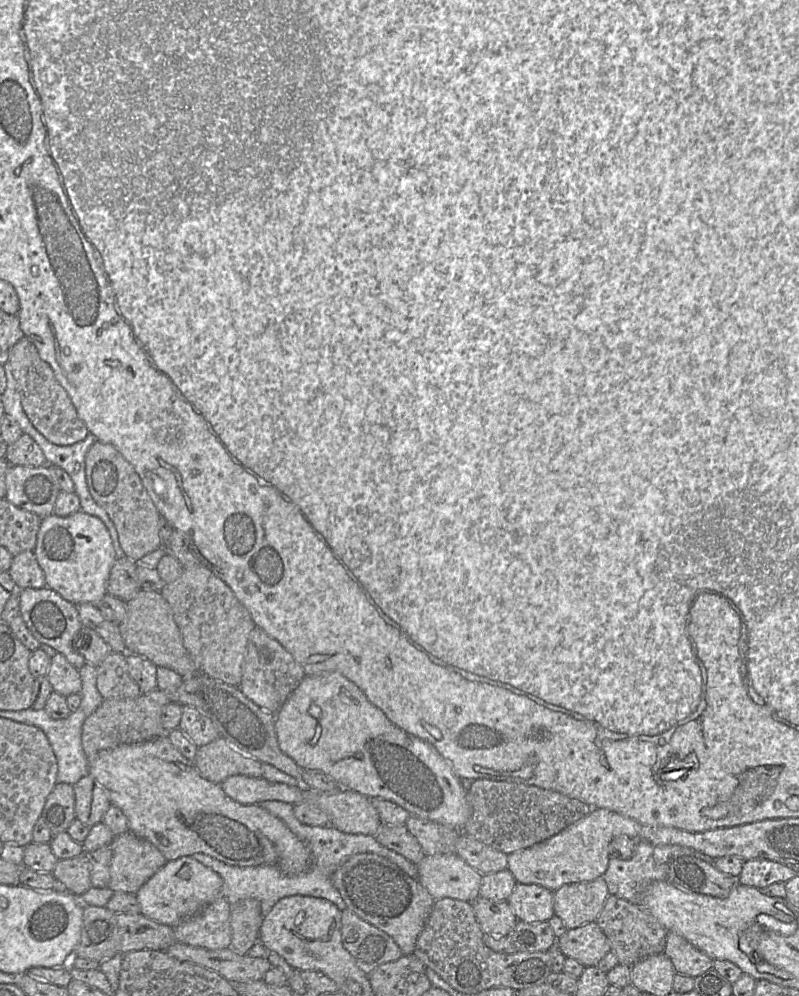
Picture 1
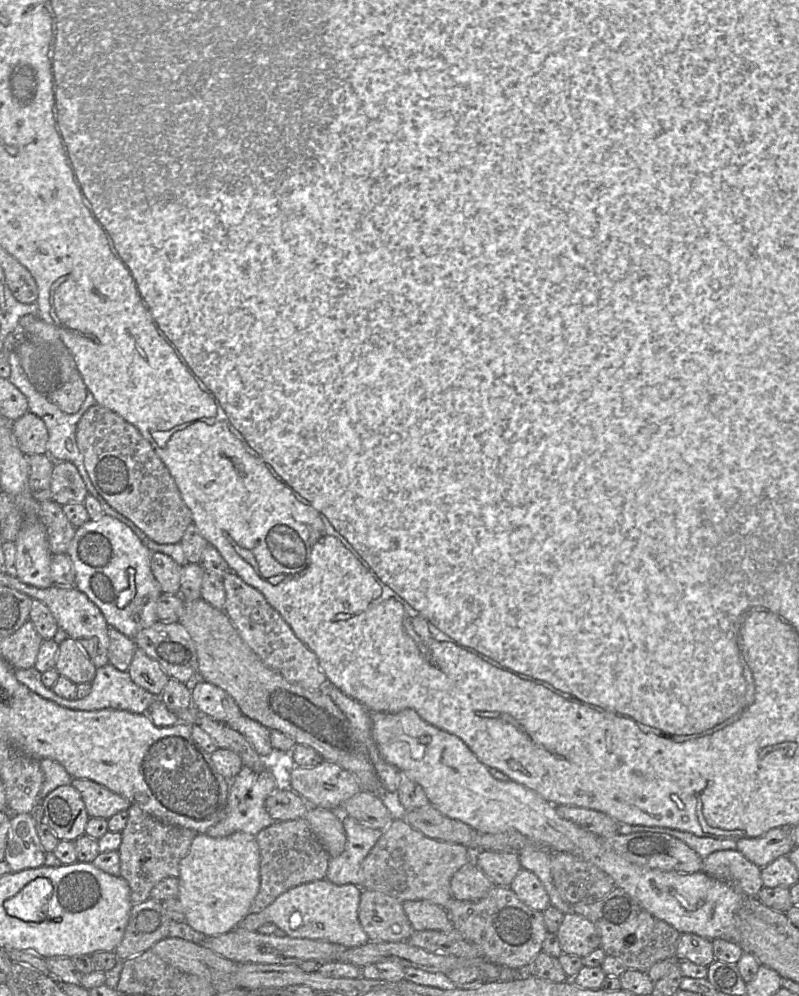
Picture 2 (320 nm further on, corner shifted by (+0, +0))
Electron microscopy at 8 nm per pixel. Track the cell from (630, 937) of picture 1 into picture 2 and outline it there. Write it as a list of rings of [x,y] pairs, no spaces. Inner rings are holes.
[[[620,887],[592,903],[577,903],[572,911],[588,918],[599,931],[600,948],[620,960],[627,969],[647,972],[654,964],[676,955],[681,933],[668,923],[654,917]]]

